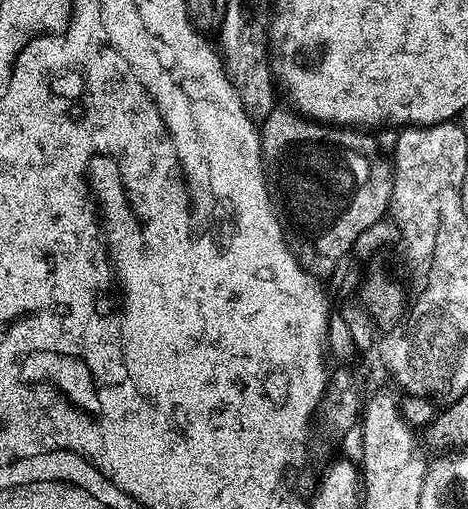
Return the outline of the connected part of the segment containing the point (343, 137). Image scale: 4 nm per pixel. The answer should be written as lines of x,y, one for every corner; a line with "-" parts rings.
286,105
275,106
274,111
261,120
260,130
268,182
273,198
280,204
298,260
313,275
329,276
340,257
353,252
360,233
389,212
394,184
391,160
378,148
373,134
365,135
362,132
365,130
355,129
350,125
331,125
307,119
305,115
299,115

